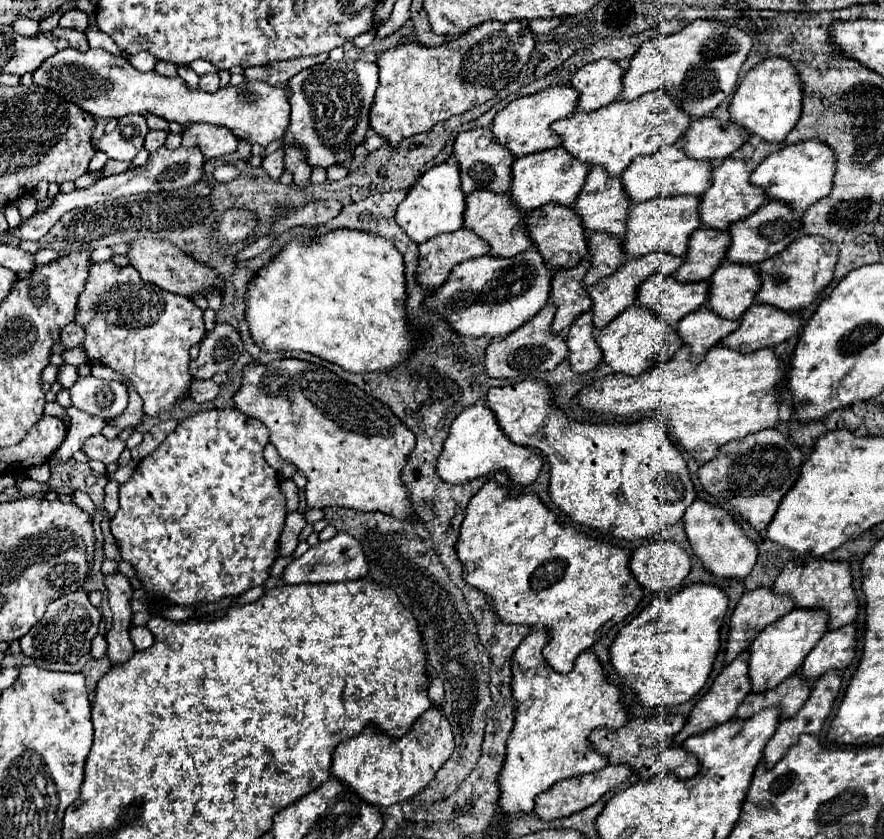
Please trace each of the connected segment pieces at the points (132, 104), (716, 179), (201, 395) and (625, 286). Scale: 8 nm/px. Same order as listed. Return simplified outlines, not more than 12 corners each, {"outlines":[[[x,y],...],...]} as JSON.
{"outlines":[[[61,50],[33,82],[95,118],[153,114],[281,140],[289,88],[217,92],[135,70],[105,50]],[[725,158],[701,196],[703,226],[727,230],[767,200],[745,160]],[[195,380],[191,398],[195,402],[213,400],[219,386],[213,380]],[[651,252],[589,286],[593,324],[605,328],[635,304],[651,274],[671,276],[681,256]]]}

